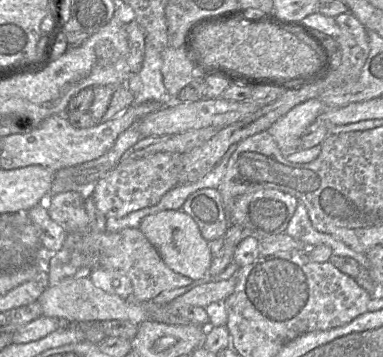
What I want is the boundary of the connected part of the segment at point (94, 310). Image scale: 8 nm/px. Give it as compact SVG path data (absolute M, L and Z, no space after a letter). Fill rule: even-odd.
M87 273L68 277L55 286L48 286L37 301L41 305L43 315L61 318L67 323L127 320L139 324L143 321L152 320L140 304L126 301L118 295L109 294L95 286Z

